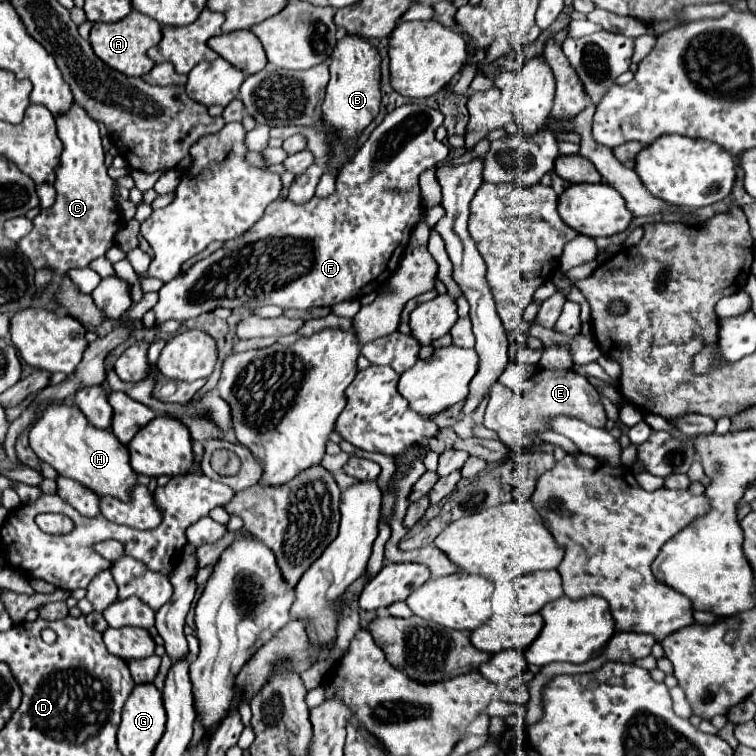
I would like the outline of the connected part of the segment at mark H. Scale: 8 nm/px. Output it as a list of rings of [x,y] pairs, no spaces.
[[[50,402],[30,426],[28,444],[34,454],[58,470],[58,474],[82,482],[98,496],[108,494],[126,502],[130,486],[136,484],[136,472],[130,468],[126,446],[120,444],[110,430],[94,430],[82,410],[74,404]]]

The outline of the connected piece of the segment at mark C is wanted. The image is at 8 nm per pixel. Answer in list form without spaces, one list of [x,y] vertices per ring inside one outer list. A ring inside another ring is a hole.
[[[72,102],[72,106],[56,116],[58,136],[64,144],[62,164],[56,170],[56,204],[50,210],[42,210],[32,222],[34,228],[28,236],[18,242],[18,248],[28,256],[30,264],[38,268],[54,268],[58,276],[70,268],[86,268],[98,256],[114,244],[118,232],[120,212],[114,198],[114,180],[108,176],[104,166],[104,150],[100,142],[98,122],[88,112]]]

